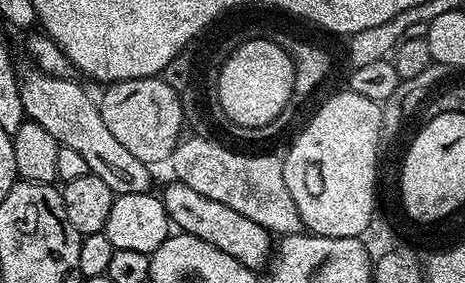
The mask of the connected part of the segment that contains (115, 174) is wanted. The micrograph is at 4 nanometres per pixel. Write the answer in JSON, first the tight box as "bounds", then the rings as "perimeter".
{"bounds":[20,68,153,195],"perimeter":[[[32,68],[28,75],[20,78],[20,95],[25,115],[31,121],[42,124],[50,136],[66,148],[74,148],[86,160],[88,173],[98,176],[111,188],[113,195],[147,194],[153,189],[148,175],[149,163],[138,160],[124,145],[114,140],[110,128],[106,128],[95,97],[91,98],[71,77],[57,78],[53,74]]]}

